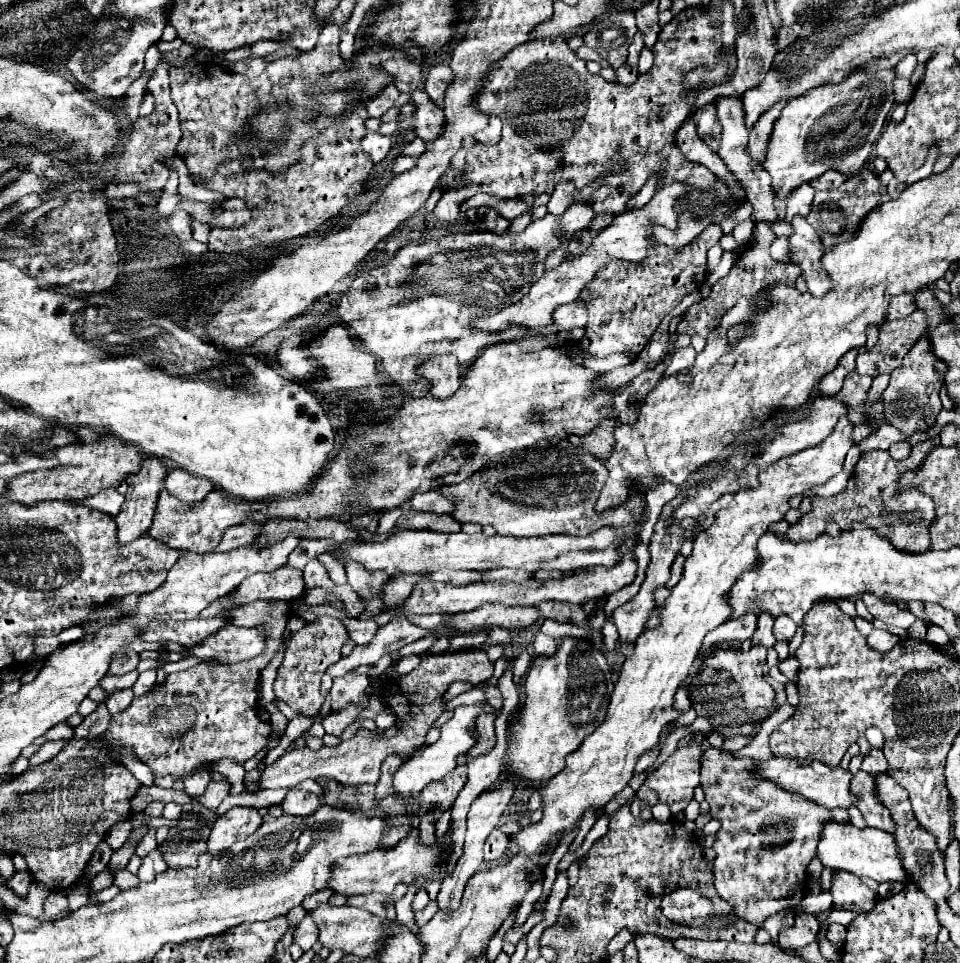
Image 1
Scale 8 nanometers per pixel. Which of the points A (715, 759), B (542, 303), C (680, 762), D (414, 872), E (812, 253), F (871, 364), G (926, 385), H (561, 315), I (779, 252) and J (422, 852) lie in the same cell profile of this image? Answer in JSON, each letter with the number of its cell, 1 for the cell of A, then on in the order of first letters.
{"A":1,"B":2,"C":3,"D":4,"E":5,"F":6,"G":7,"H":8,"I":9,"J":4}

